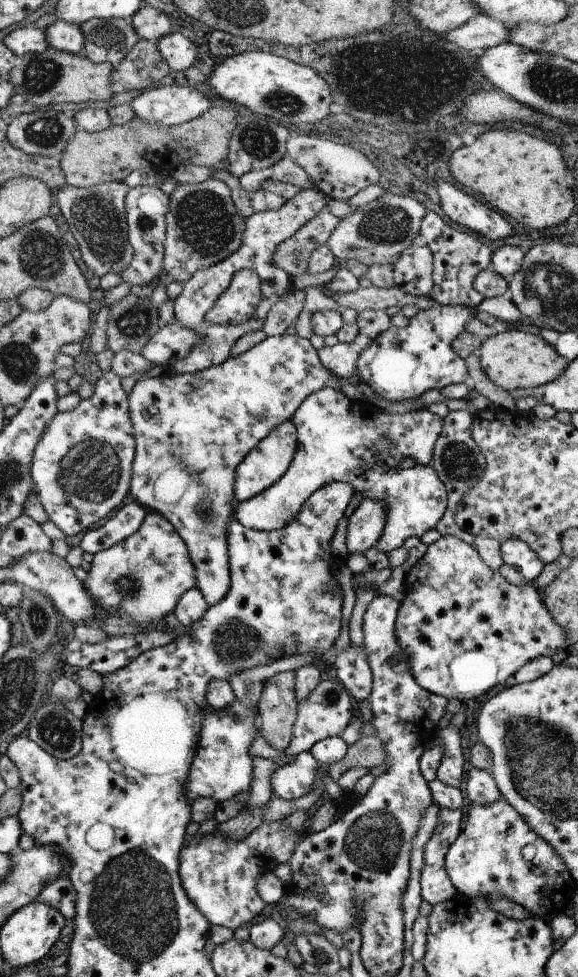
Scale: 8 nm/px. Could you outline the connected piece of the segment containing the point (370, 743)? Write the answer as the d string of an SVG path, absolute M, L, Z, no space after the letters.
M371 735L363 736L353 745L349 745L344 756L329 767L329 776L336 782L352 766L363 766L370 771L374 766L384 763L387 752L380 738Z

